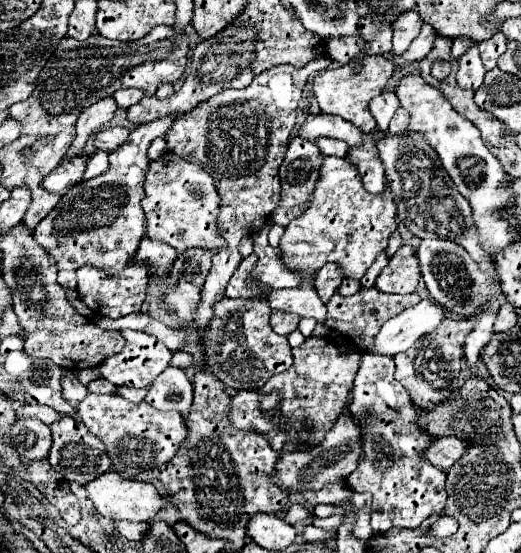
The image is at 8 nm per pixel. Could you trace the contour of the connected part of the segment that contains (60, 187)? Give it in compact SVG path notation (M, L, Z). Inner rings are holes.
M81 154L79 158L65 158L53 172L45 176L41 186L49 192L67 194L67 190L71 190L71 186L75 186L81 180L87 160L89 160L87 154Z

